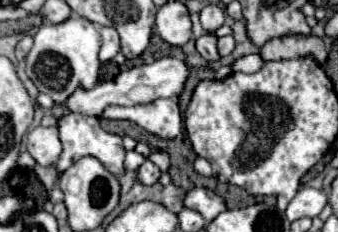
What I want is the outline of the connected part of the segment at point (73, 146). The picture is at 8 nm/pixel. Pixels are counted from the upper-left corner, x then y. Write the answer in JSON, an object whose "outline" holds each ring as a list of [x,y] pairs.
{"outline":[[[67,114],[67,116],[63,116],[59,120],[59,136],[61,136],[61,142],[63,142],[63,152],[61,152],[61,158],[59,158],[57,166],[55,166],[59,174],[65,172],[71,166],[71,162],[77,162],[83,156],[95,156],[115,176],[123,176],[125,174],[125,168],[123,168],[125,148],[123,148],[121,136],[105,132],[99,126],[99,118],[97,116],[83,116],[83,114]]]}

